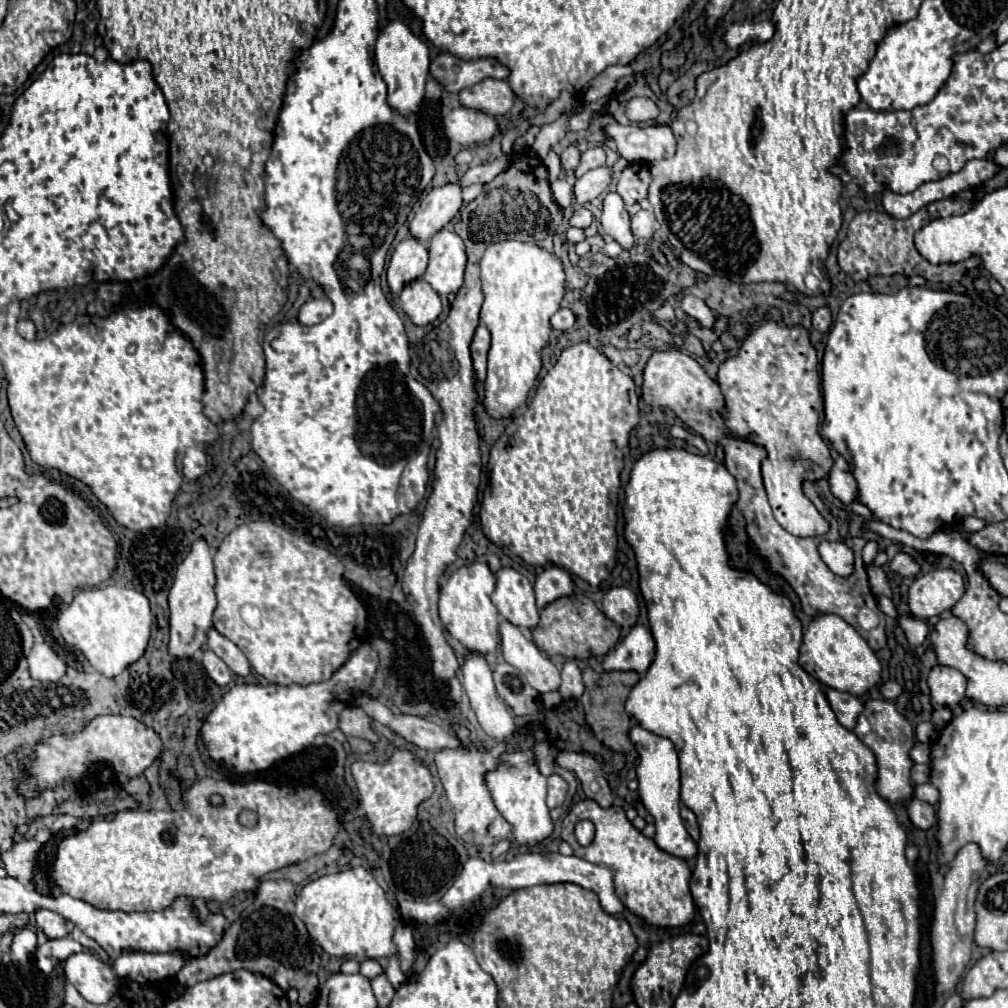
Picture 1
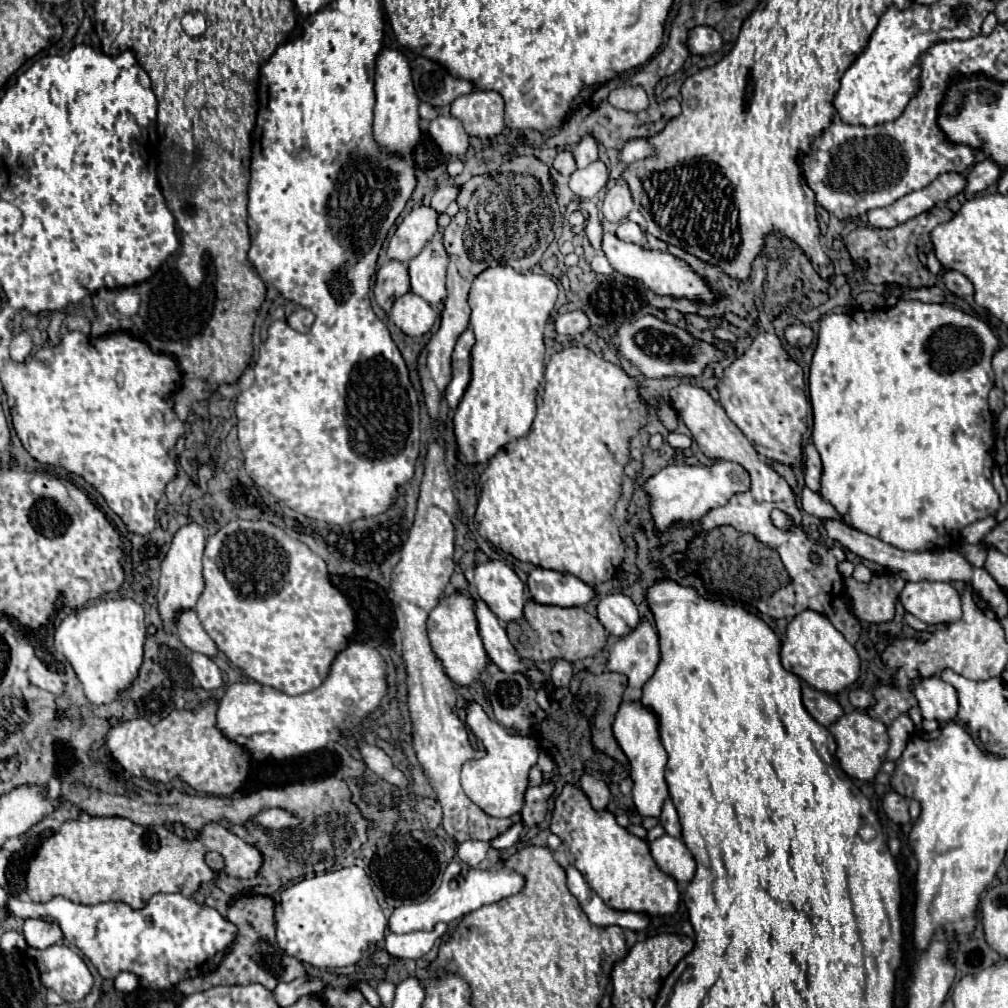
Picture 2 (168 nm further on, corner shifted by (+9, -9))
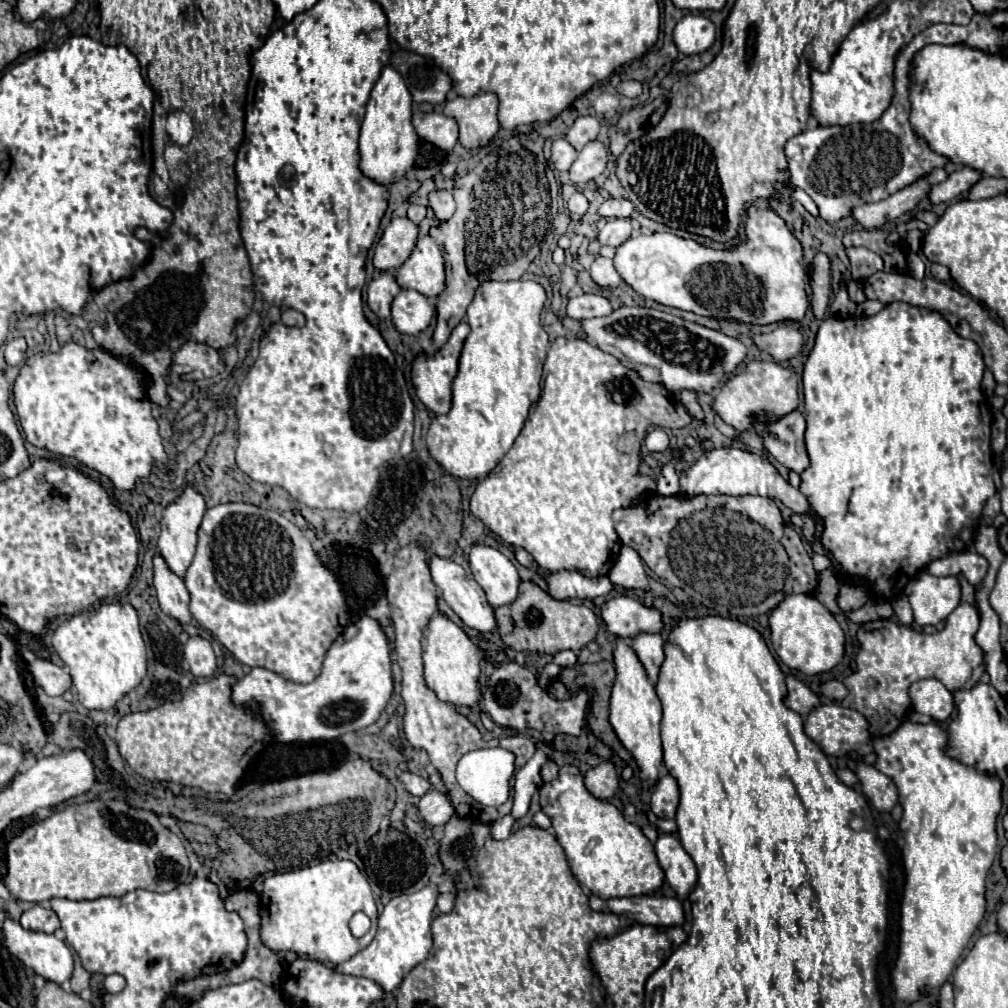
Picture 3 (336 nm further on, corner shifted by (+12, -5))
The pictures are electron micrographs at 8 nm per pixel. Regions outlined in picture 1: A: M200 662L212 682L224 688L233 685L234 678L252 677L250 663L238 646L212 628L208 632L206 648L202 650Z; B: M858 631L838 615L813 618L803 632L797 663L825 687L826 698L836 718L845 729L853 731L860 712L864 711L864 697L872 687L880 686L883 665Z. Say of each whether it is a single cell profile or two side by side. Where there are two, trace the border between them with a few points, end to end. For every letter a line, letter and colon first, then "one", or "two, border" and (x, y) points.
A: two, border (205, 648), (210, 649), (227, 666), (234, 677)
B: two, border (825, 688), (835, 688), (861, 698)

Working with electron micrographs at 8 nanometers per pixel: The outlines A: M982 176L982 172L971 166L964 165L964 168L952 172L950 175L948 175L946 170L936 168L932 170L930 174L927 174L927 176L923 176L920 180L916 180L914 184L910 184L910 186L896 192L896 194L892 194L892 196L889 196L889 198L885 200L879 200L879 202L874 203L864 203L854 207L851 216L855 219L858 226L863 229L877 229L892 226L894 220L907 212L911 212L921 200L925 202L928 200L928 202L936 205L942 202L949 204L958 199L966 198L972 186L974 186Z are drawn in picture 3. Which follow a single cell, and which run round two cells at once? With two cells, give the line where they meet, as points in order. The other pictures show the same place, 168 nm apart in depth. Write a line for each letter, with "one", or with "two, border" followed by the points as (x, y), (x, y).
A: two, border (948, 175), (929, 191), (927, 199)

